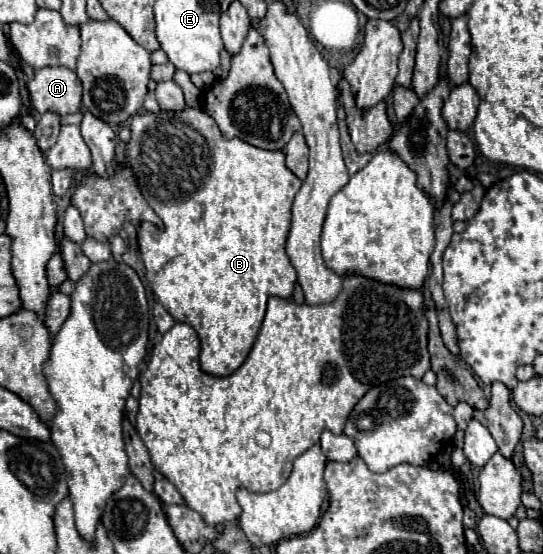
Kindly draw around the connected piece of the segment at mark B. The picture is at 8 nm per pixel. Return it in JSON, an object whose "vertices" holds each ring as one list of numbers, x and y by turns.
{"vertices":[[186,108,182,112,160,110,156,114,152,114,152,112,136,114,136,116,132,116,130,132,132,132,132,138,130,138,128,148,126,148,126,164,134,170,134,174,138,178,138,186,142,190,142,196,146,198,150,208,158,214,158,218,162,218,162,224,164,224,164,228,154,228,154,224,150,224,150,222,142,222,138,226,138,250,140,250,140,258,142,258,146,269,146,280,148,280,150,288,154,290,158,302,172,314,172,318,178,322,186,322,186,324,194,326,194,330,198,332,200,346,202,346,202,350,200,350,202,370,208,374,214,374,214,376,228,376,234,370,238,370,242,366,242,362,246,360,246,356,248,356,248,352,250,352,250,348,258,336,258,330,262,326,262,318,266,312,266,300,270,296,290,298,294,292,296,270,294,270,294,266,286,254,286,238,288,238,288,230,290,230,292,198,300,190,302,182,286,168,284,152,262,150,262,148,256,148,248,142,242,142,240,138,232,138,232,140,222,138,216,122,200,108]]}

